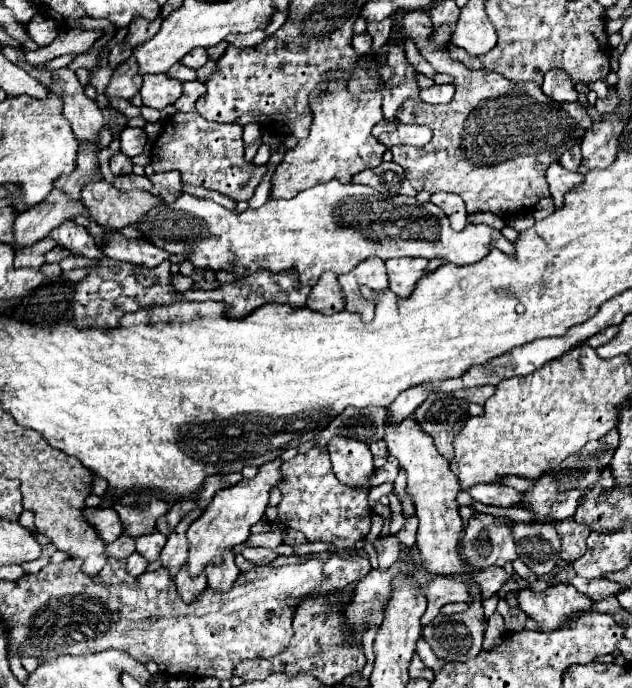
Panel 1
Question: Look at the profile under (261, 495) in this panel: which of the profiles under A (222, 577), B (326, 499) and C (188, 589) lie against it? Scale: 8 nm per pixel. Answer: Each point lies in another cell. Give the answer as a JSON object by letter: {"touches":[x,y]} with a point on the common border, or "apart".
{"A":{"touches":[219,561]},"B":{"touches":[282,473]},"C":{"touches":[192,574]}}

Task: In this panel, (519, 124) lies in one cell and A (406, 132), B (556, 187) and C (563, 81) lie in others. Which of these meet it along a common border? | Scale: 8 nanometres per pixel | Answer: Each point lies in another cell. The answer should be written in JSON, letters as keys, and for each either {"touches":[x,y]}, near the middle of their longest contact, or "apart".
{"A":{"touches":[413,145]},"B":{"touches":[546,178]},"C":{"touches":[548,96]}}

